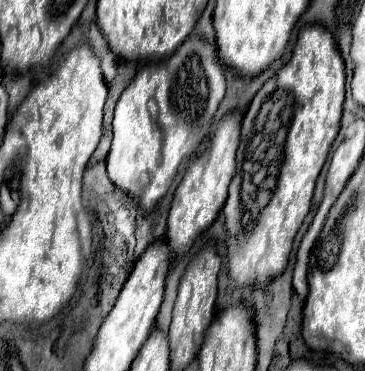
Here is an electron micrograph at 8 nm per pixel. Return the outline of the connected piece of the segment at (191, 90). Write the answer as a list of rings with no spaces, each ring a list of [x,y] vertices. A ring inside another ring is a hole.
[[[186,38],[184,44],[168,60],[144,66],[122,92],[114,108],[112,120],[114,138],[112,148],[108,152],[108,178],[126,194],[140,198],[138,200],[140,206],[150,212],[170,188],[180,162],[194,154],[204,136],[210,132],[210,124],[224,96],[224,90],[226,90],[224,70],[218,62],[216,46],[212,46],[204,38]]]

